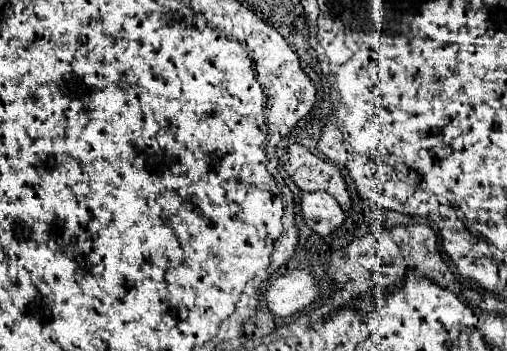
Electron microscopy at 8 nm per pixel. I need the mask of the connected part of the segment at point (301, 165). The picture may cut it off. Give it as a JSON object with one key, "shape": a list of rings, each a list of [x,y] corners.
{"shape":[[[292,143],[288,147],[288,161],[284,167],[302,191],[326,191],[340,203],[342,211],[348,213],[352,209],[352,199],[342,171],[310,153],[304,145]]]}

